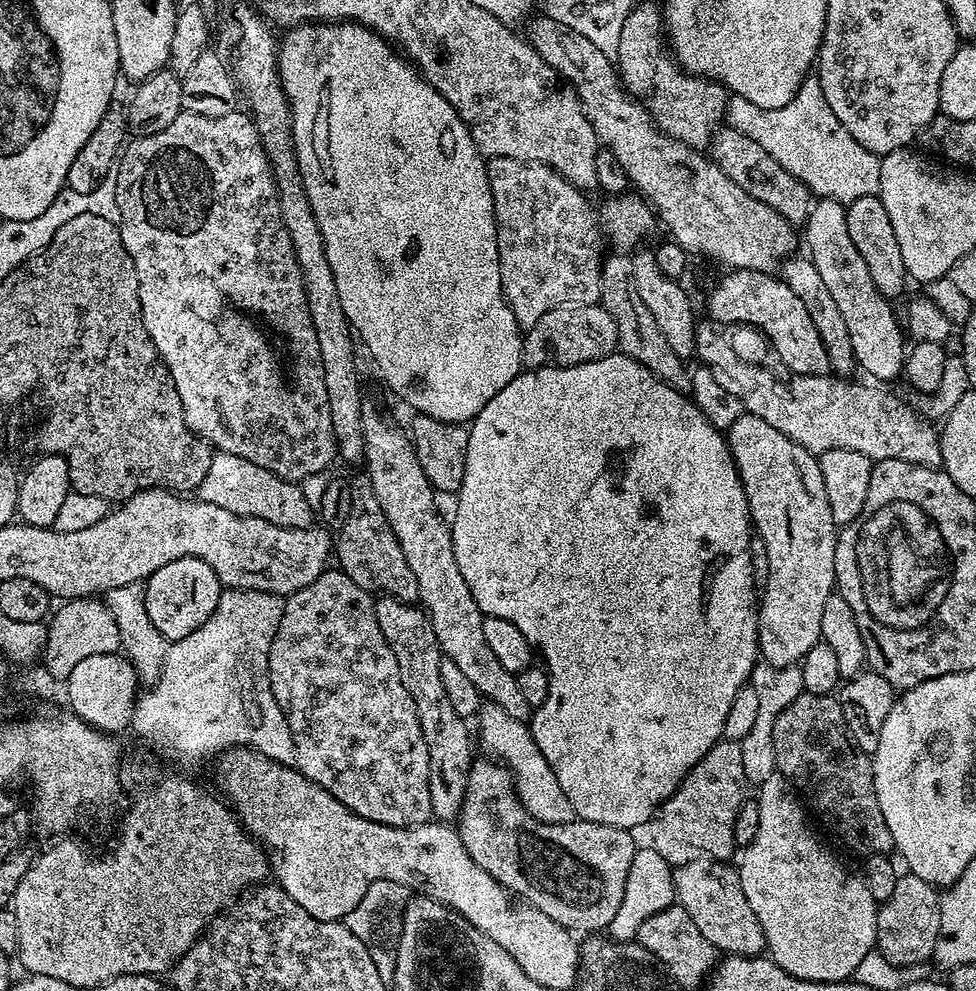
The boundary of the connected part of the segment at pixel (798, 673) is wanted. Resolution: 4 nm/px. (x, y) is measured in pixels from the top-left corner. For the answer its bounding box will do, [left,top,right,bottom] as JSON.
[738,662,803,786]

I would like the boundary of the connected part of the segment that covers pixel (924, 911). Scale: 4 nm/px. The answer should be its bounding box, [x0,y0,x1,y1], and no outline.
[876,875,941,965]

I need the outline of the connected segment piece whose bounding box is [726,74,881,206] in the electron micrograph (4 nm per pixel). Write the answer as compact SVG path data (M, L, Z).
M819 75L805 76L796 97L781 108L754 106L754 102L746 98L729 95L726 124L758 142L774 162L801 180L813 197L836 200L847 206L858 198L875 196L880 191L881 157L854 142L850 130L834 118L834 110L830 110L822 94Z

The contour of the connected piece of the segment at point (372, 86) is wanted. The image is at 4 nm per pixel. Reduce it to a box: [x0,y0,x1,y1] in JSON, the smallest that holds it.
[276,22,524,425]

